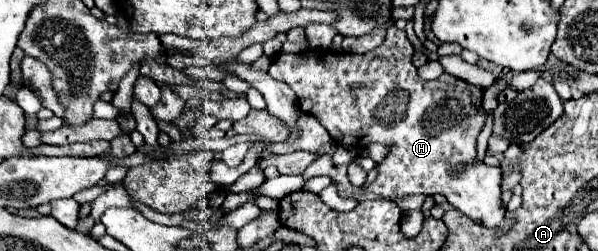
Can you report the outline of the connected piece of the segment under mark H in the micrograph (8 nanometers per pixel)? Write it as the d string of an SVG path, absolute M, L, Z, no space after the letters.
M390 27L384 43L374 51L358 55L324 49L324 56L319 59L316 59L316 51L314 54L279 54L276 60L270 63L268 73L274 79L290 85L290 89L298 97L300 111L314 115L338 145L358 147L368 143L382 143L388 147L388 155L376 165L378 177L374 183L364 187L366 191L378 193L384 199L396 199L416 193L440 193L448 199L450 205L454 205L470 219L480 219L490 229L496 227L508 231L512 227L512 221L504 217L506 211L502 209L500 201L502 171L500 167L484 165L476 157L476 137L486 121L482 111L482 89L446 73L434 81L422 81L416 73L416 67L412 65L412 53L414 47L408 41L406 33L396 27Z

